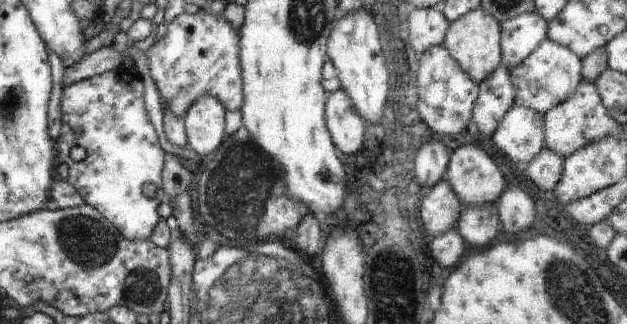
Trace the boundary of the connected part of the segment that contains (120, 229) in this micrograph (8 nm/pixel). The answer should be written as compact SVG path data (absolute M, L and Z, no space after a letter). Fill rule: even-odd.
M122 66L110 69L109 71L99 73L96 76L81 80L80 82L75 82L69 87L64 88L61 93L61 106L60 112L62 113L62 132L60 132L60 138L54 142L56 146L56 160L58 163L66 164L69 168L69 176L67 181L78 191L78 194L85 200L84 204L94 207L104 218L107 218L116 228L117 232L120 233L125 239L129 241L135 241L138 239L149 239L156 223L161 219L162 213L164 212L164 204L167 200L162 192L162 171L163 171L163 160L166 156L166 152L160 147L160 142L158 141L158 135L156 135L156 130L152 123L150 123L150 117L148 117L148 111L146 111L146 105L144 105L144 85L142 85L142 80L139 74L126 70ZM74 146L82 146L86 150L86 158L84 160L75 162L70 157L70 150ZM144 184L154 184L158 188L157 195L155 198L150 199L144 196L142 193L142 187Z

